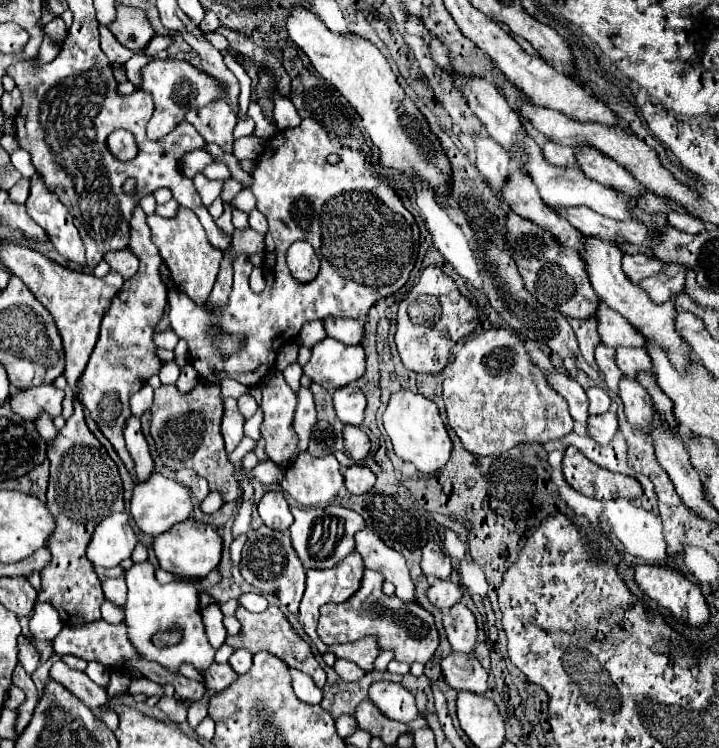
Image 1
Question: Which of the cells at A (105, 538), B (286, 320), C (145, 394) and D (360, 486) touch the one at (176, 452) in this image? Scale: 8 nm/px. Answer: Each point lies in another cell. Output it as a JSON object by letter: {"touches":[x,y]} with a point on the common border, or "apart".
{"A":"apart","B":{"touches":[209,381]},"C":{"touches":[152,399]},"D":"apart"}

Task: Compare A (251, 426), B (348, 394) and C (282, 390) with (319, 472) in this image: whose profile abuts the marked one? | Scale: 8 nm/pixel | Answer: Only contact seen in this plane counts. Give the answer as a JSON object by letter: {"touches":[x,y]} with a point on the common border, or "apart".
{"A":"apart","B":"apart","C":{"touches":[293,461]}}

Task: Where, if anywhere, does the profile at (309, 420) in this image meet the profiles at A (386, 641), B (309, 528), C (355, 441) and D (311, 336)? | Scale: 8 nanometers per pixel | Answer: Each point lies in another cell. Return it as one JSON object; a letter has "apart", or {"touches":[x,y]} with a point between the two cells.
{"A":"apart","B":"apart","C":"apart","D":"apart"}

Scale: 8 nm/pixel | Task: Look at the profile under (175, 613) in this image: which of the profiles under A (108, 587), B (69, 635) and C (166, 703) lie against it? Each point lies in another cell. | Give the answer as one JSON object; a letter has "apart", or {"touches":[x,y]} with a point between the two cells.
{"A":{"touches":[126,591]},"B":{"touches":[141,654]},"C":"apart"}

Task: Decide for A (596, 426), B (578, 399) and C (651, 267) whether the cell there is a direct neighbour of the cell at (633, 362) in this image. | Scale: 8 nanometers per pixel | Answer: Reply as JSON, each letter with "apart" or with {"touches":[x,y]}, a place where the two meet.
{"A":"apart","B":"apart","C":"apart"}

